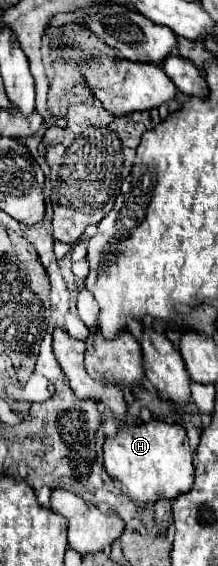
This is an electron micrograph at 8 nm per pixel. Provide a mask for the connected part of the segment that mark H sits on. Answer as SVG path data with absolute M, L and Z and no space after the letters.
M165 418L125 426L113 438L105 440L105 468L111 478L125 484L129 498L139 502L155 502L157 498L175 498L193 484L193 452L189 448L187 430Z

